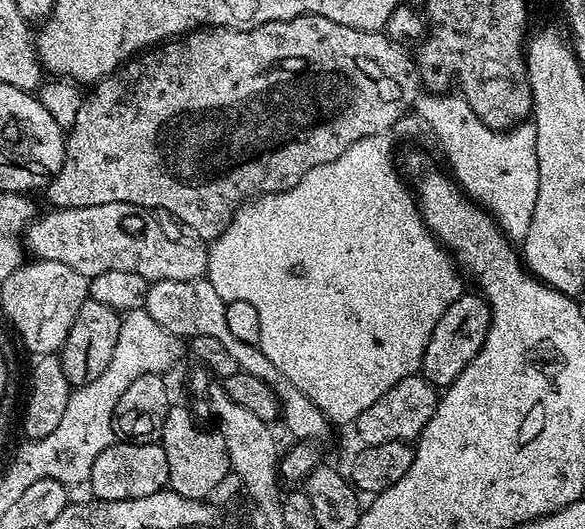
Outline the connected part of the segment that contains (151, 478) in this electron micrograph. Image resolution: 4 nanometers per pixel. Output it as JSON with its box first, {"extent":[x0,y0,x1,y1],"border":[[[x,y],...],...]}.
{"extent":[88,440,170,501],"border":[[[115,440],[100,455],[96,455],[96,463],[92,463],[92,475],[88,482],[93,496],[100,501],[119,501],[120,499],[141,499],[143,495],[156,495],[156,491],[167,488],[170,483],[168,475],[168,455],[164,455],[164,447],[154,441]]]}

